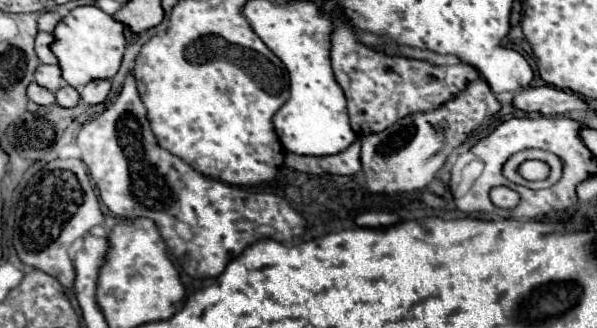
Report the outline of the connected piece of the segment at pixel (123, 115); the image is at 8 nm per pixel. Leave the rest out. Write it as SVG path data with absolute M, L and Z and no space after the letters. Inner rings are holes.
M128 79L114 105L80 129L78 145L104 205L118 217L152 219L166 247L190 277L214 279L224 271L226 263L238 257L248 245L260 239L290 243L304 233L304 217L298 215L286 199L244 191L236 185L210 179L162 149L148 127L146 109L134 79ZM178 223L190 225L190 241L178 237Z

